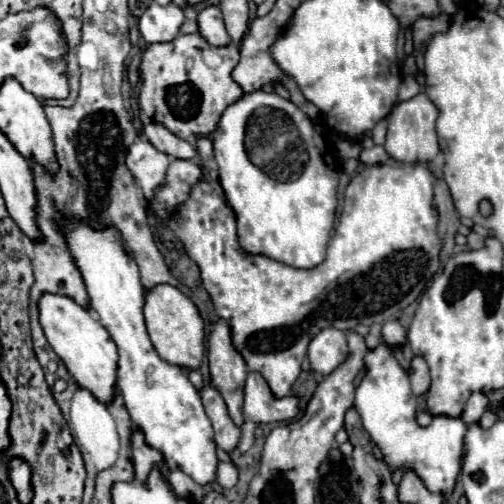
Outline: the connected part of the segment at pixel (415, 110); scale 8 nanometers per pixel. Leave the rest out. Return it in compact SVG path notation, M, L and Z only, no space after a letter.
M418 94L412 100L398 102L388 116L386 152L398 162L430 162L438 154L438 136L434 122L438 118L438 108L428 100L426 94Z

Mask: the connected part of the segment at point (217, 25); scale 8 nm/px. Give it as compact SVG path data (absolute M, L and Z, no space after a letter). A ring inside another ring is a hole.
M208 6L204 8L198 18L198 32L202 34L202 38L210 44L210 46L228 46L230 40L228 40L228 32L224 28L224 22L222 22L222 12L218 6Z

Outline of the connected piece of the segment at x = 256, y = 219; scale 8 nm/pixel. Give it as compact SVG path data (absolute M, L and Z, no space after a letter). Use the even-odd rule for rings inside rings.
M256 90L230 104L212 132L220 184L238 220L240 246L294 268L314 268L324 260L336 212L338 170L326 162L326 140L312 128L310 118L290 100Z

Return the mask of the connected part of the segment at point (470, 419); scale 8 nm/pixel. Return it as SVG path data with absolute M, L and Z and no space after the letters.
M472 392L472 396L468 398L466 408L464 408L464 412L462 412L460 418L462 418L466 424L474 424L474 422L478 422L478 420L482 418L486 406L488 406L486 394L484 394L484 392Z

